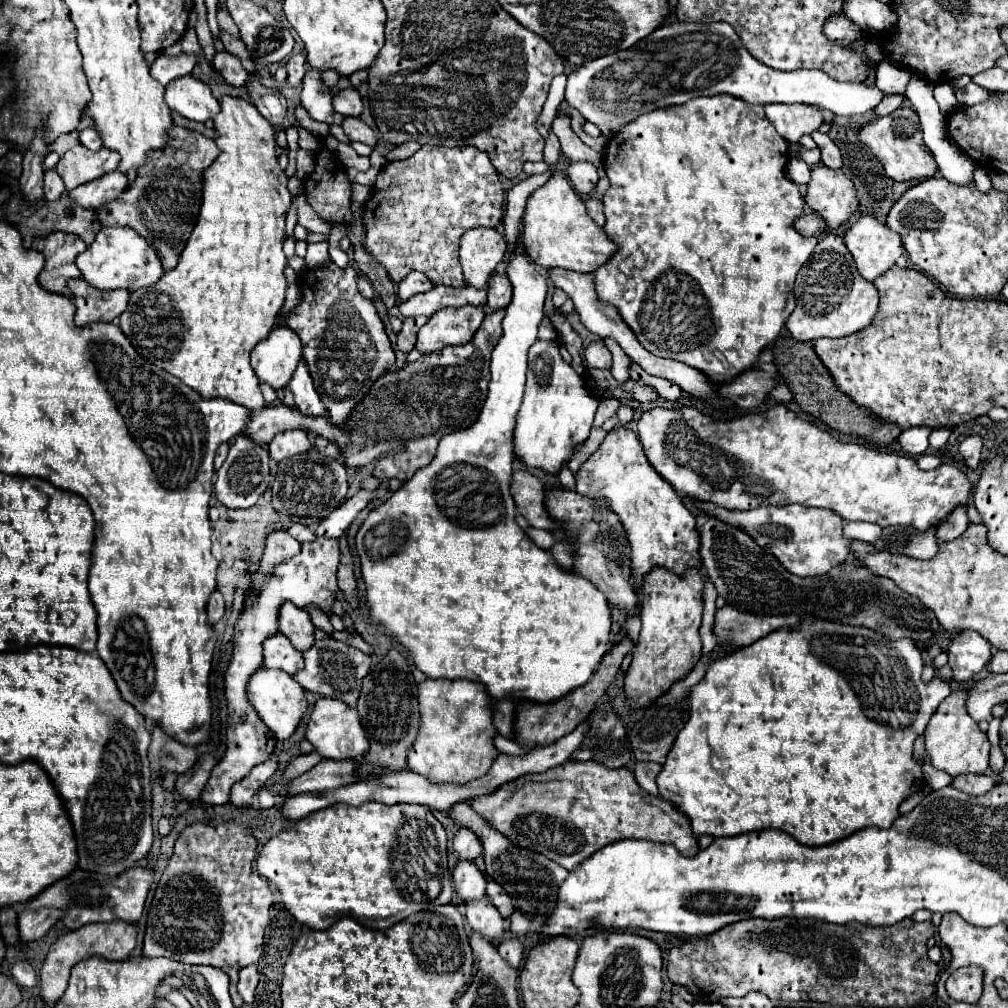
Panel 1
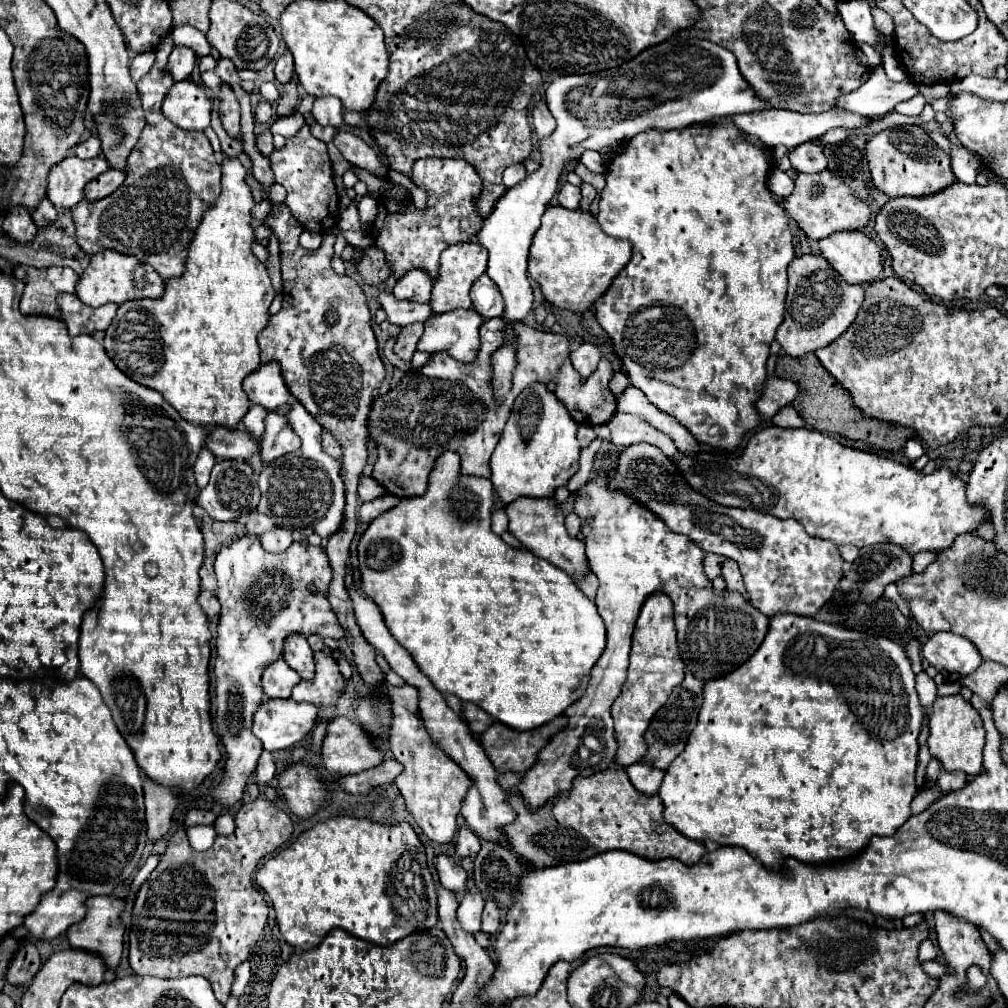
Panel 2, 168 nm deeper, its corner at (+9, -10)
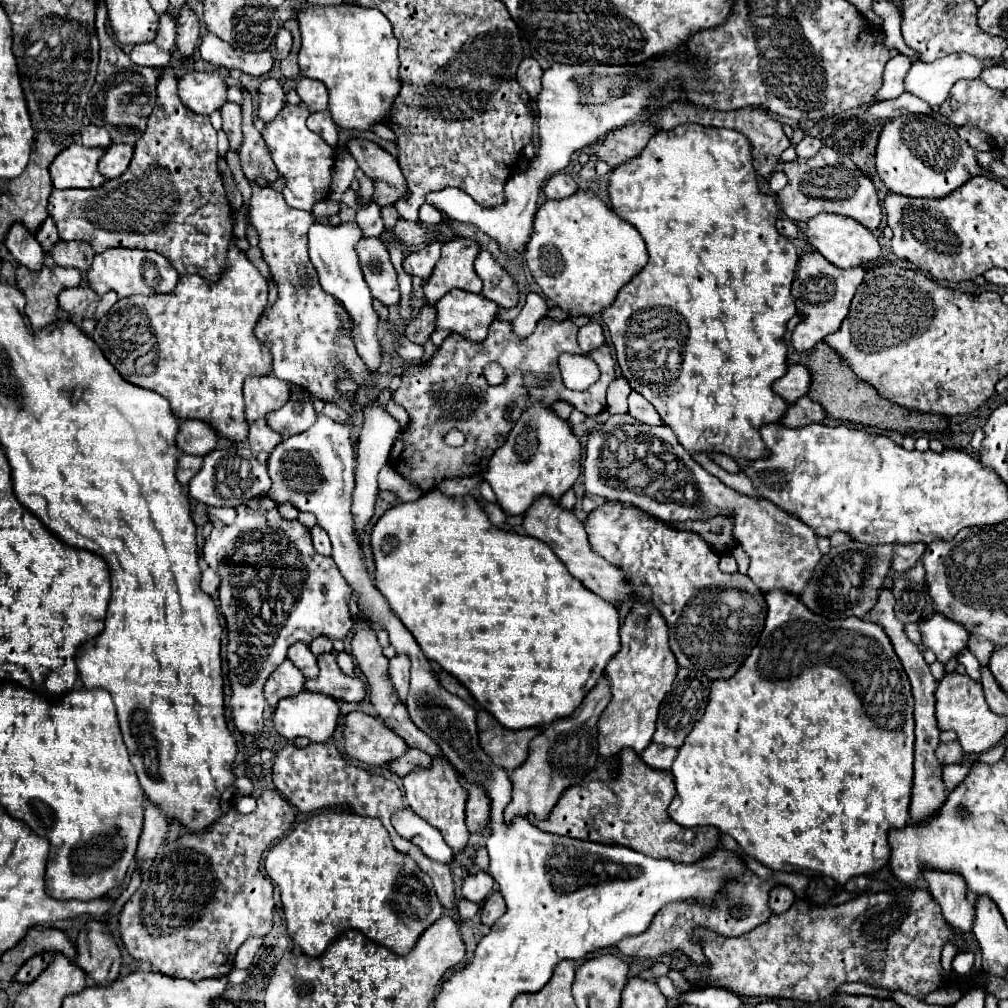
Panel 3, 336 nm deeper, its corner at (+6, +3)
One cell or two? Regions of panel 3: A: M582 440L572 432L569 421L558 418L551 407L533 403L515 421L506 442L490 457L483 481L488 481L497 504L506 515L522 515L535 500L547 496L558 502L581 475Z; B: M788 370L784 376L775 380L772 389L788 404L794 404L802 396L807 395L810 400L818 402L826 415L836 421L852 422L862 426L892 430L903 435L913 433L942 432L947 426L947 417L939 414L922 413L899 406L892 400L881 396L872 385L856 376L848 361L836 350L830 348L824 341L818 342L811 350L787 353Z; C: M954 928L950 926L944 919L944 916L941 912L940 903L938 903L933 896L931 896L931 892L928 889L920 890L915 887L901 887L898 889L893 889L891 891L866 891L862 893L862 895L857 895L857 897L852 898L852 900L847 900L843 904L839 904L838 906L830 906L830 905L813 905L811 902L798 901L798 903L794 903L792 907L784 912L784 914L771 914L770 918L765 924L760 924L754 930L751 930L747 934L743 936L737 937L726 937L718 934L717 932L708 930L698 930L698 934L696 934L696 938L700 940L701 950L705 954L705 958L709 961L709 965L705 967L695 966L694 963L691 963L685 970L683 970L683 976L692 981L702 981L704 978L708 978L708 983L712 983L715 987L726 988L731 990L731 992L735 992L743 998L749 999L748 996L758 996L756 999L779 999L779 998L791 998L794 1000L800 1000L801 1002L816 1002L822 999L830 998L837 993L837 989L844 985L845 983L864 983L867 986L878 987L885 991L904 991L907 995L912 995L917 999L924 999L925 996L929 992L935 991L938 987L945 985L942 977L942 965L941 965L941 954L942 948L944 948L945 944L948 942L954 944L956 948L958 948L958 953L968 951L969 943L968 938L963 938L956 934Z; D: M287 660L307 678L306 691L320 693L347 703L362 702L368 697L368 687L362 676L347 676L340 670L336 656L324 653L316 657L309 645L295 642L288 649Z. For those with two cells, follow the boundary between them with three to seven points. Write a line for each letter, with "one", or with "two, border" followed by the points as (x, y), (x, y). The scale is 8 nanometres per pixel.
A: one
B: two, border (789, 365), (799, 363), (809, 373), (810, 383), (807, 394)
C: one
D: two, border (317, 657), (318, 675), (307, 679)

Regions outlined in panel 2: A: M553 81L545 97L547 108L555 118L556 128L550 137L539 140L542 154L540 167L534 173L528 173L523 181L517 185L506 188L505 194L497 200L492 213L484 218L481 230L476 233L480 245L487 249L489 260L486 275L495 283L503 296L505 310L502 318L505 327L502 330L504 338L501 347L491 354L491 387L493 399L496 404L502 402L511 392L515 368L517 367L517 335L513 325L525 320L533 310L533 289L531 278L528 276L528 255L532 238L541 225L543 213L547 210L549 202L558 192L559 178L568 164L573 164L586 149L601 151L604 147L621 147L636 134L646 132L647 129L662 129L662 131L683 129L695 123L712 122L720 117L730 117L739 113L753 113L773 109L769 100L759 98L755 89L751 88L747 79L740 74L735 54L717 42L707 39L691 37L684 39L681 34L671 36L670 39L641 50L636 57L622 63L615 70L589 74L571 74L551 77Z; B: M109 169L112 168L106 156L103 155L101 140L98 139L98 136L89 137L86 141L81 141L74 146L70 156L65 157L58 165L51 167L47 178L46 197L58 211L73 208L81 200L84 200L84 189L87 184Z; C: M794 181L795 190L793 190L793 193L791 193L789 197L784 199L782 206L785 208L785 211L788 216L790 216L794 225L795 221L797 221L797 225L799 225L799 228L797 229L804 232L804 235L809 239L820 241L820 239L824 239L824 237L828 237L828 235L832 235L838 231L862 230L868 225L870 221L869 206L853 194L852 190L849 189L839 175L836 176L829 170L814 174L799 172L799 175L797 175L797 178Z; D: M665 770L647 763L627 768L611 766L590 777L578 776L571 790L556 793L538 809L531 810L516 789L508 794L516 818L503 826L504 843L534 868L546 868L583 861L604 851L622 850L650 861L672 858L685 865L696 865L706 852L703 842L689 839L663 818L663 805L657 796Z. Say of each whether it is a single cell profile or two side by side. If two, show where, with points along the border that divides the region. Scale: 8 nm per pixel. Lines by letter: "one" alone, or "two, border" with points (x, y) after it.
A: one
B: two, border (71, 152), (80, 158), (102, 155)
C: one
D: two, border (626, 768), (625, 771), (628, 779), (640, 793), (646, 795), (655, 794)

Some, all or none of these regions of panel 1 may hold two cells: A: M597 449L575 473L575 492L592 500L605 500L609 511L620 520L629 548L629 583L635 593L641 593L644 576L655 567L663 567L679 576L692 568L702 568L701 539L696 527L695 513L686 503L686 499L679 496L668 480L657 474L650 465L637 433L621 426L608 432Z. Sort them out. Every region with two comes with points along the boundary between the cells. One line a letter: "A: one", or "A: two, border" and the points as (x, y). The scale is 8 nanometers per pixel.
A: one

